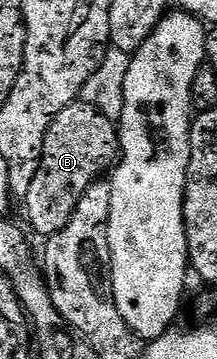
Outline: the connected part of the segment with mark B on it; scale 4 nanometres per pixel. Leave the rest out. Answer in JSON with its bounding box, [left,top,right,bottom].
[24,101,120,237]

